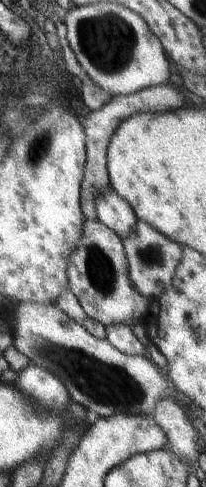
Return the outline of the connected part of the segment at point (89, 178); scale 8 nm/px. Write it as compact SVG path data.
M169 84L154 86L128 95L112 96L110 101L98 111L87 111L84 118L80 117L80 123L85 131L86 163L81 183L80 207L87 220L97 220L96 199L110 187L110 178L106 165L108 144L121 122L131 115L139 113L162 113L183 107L185 98L178 90L173 90Z

